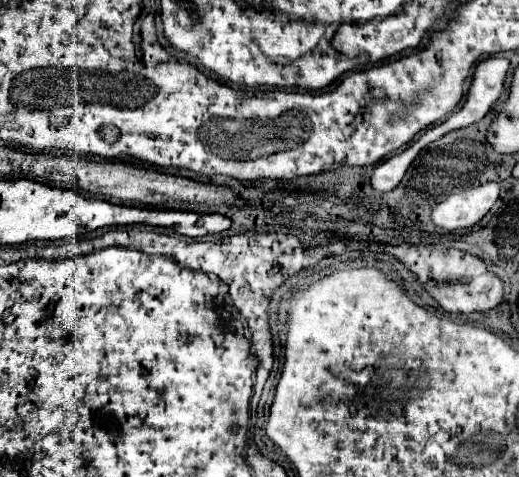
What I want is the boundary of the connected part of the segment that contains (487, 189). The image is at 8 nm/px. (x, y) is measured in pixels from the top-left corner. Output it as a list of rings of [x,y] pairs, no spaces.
[[[483,183],[449,195],[433,207],[433,223],[447,231],[459,231],[479,223],[499,199],[499,183]]]

